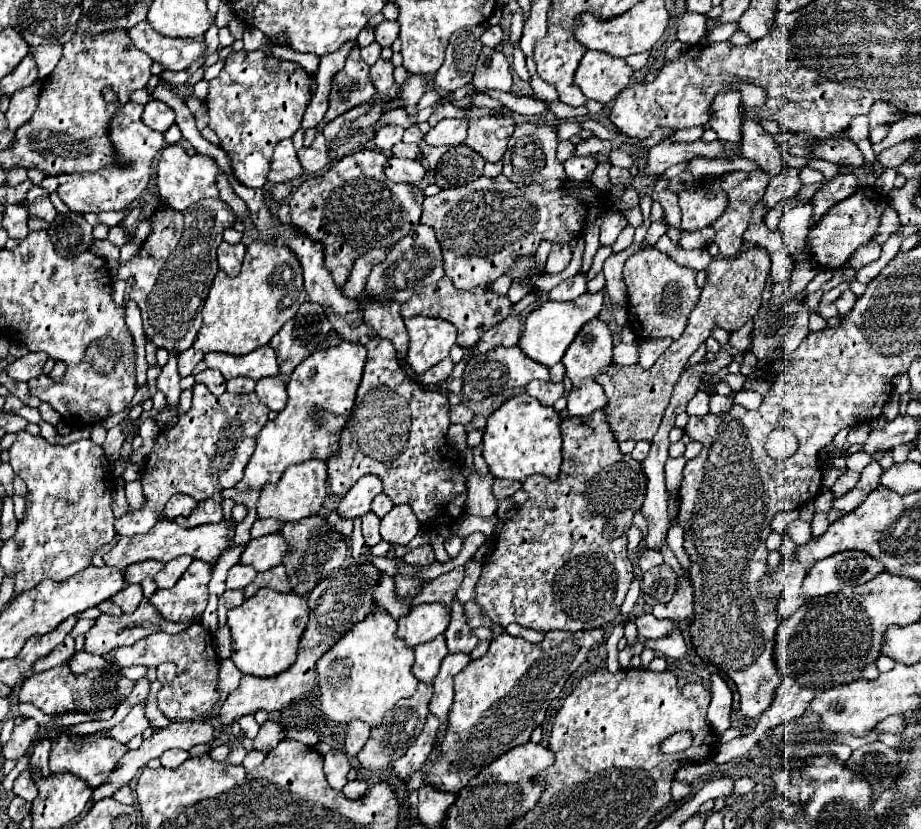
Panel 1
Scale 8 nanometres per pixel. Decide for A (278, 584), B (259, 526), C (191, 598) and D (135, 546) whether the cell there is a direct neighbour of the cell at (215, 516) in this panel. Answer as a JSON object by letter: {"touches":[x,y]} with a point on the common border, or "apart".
{"A":"apart","B":"apart","C":"apart","D":{"touches":[195,526]}}

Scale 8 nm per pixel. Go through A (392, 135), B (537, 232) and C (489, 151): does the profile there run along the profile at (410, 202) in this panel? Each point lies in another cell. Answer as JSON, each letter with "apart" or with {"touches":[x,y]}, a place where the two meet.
{"A":{"touches":[382,151]},"B":{"touches":[421,209]},"C":"apart"}

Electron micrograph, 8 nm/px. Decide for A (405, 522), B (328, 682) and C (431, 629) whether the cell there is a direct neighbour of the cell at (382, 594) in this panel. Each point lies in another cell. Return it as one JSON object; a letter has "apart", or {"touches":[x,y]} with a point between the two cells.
{"A":"apart","B":{"touches":[388,613]},"C":{"touches":[404,614]}}

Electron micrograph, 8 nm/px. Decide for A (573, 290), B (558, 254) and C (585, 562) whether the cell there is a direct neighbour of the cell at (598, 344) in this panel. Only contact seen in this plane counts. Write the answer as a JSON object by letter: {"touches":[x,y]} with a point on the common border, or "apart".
{"A":"apart","B":"apart","C":{"touches":[589,415]}}

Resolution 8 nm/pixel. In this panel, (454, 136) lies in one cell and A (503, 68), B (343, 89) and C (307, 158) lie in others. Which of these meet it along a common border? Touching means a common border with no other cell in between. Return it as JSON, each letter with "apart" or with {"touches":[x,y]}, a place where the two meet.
{"A":"apart","B":"apart","C":"apart"}

